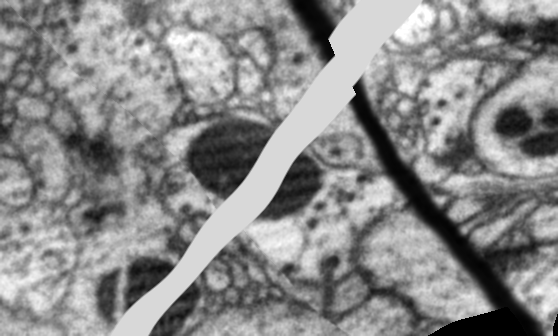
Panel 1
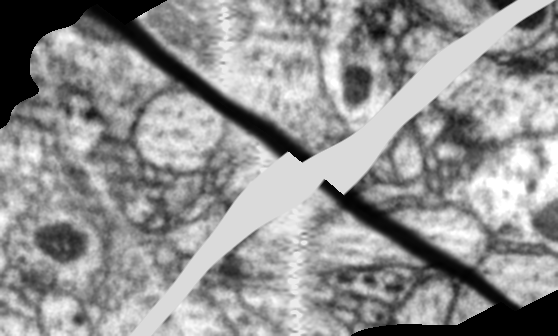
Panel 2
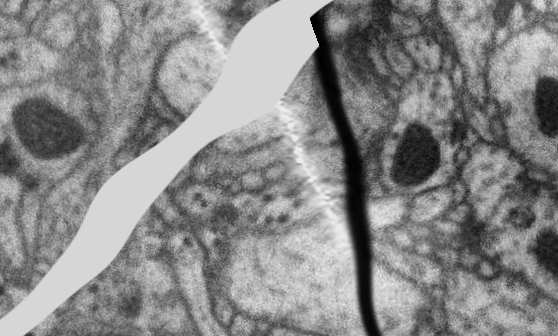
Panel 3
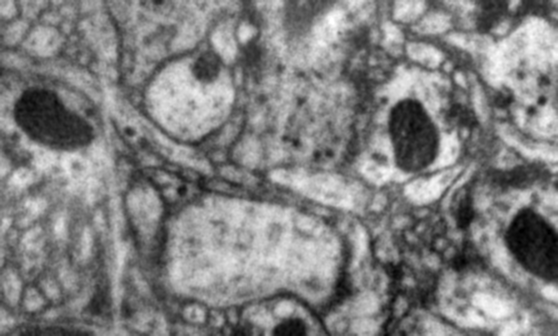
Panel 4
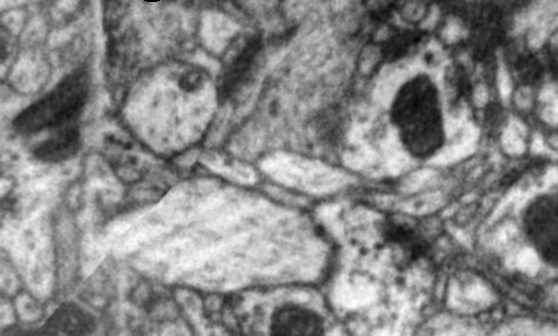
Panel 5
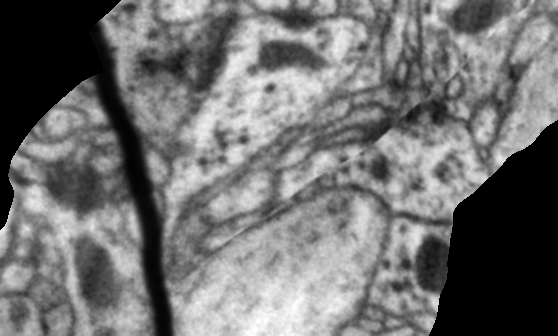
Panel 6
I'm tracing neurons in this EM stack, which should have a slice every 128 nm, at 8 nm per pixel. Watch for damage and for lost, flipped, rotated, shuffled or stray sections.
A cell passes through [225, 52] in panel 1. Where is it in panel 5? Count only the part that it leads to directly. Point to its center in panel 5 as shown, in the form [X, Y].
[169, 109]

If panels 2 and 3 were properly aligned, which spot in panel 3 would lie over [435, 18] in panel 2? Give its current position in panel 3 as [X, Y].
[507, 143]

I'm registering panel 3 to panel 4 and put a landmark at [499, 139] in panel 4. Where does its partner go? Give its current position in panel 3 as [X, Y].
[502, 156]

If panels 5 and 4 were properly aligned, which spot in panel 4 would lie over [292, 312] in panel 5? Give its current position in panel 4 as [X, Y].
[282, 323]

